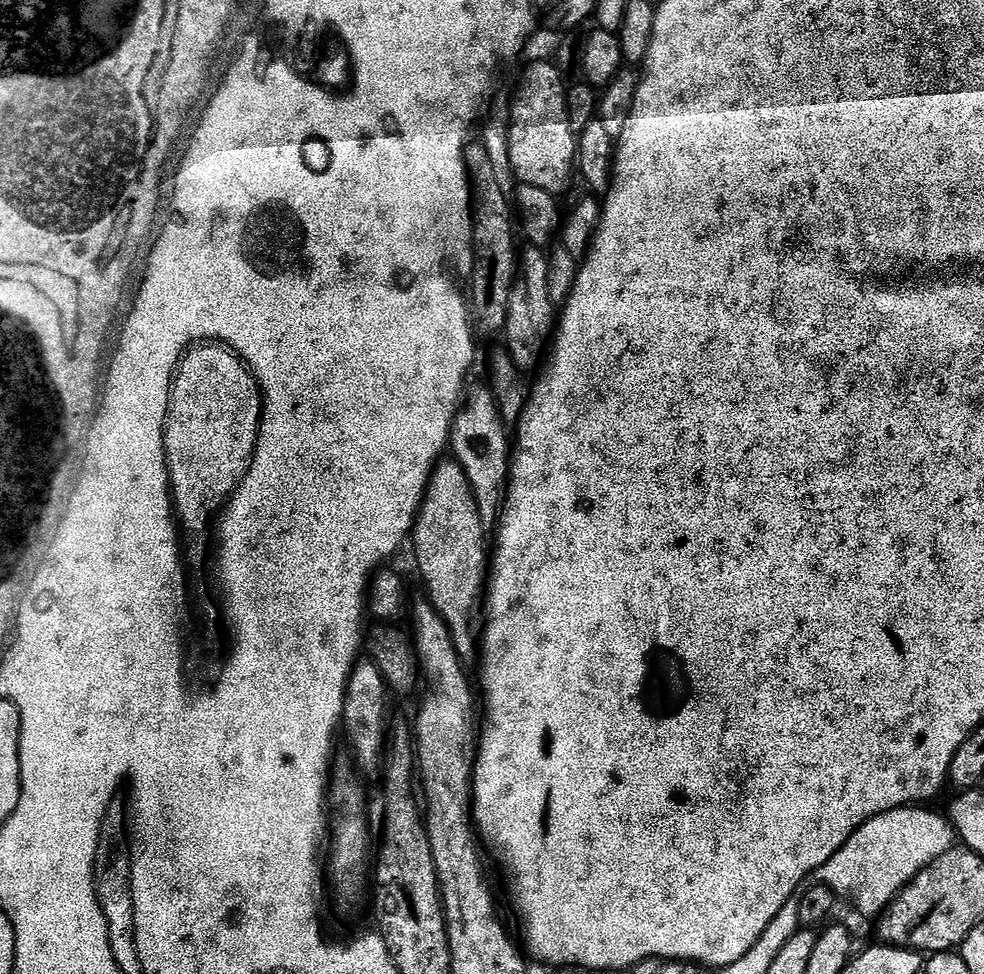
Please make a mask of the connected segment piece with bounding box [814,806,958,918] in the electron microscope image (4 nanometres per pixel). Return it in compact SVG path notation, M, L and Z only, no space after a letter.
M928 806L895 808L870 818L814 874L817 884L824 884L841 897L852 896L864 916L879 917L923 868L929 868L957 843L953 821L931 812Z

